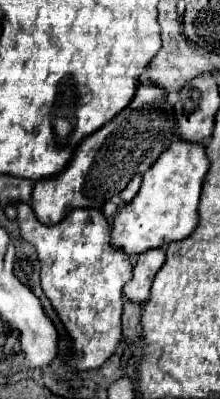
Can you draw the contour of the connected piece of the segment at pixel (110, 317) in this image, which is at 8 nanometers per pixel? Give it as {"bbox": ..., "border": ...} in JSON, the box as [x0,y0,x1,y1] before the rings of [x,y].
{"bbox":[16,202,132,370],"border":[[[18,202],[16,210],[22,238],[38,252],[42,290],[74,340],[74,350],[84,354],[74,356],[70,364],[76,370],[100,368],[122,340],[122,286],[132,278],[130,256],[122,254],[116,246],[110,246],[110,224],[96,208],[72,210],[54,226],[38,222],[32,206],[26,202]]]}

